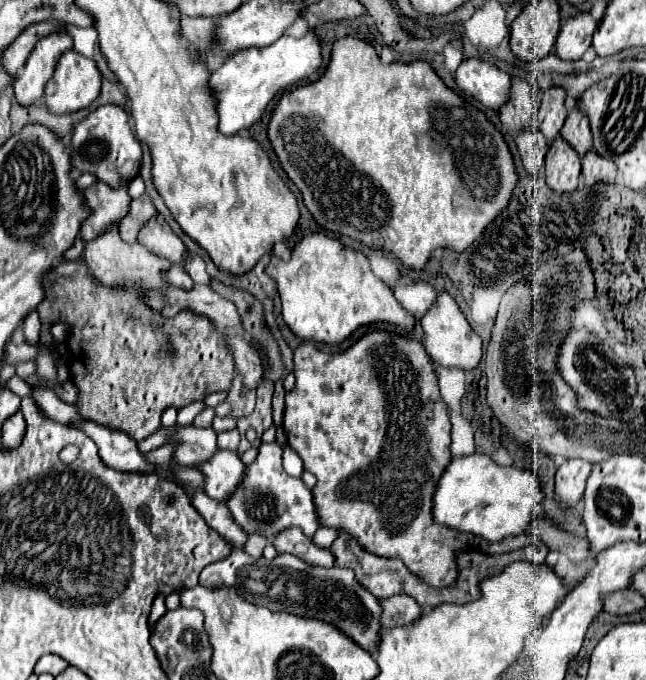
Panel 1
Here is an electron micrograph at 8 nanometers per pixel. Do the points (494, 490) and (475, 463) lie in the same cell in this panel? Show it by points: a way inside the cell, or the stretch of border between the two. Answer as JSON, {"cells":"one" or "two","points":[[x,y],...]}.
{"cells":"one","points":[[479,479]]}

